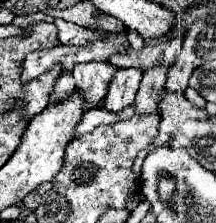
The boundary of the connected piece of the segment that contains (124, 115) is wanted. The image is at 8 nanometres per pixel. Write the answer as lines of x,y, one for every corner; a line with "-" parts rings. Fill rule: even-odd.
135,103
125,107
125,111
119,111
119,113
109,113
105,109
89,109
89,113
83,115
81,123
77,125
75,129
75,137
79,137
81,133
87,133
87,131
93,131
97,125
103,125
103,123
117,123
121,119
129,119
131,115
135,115

